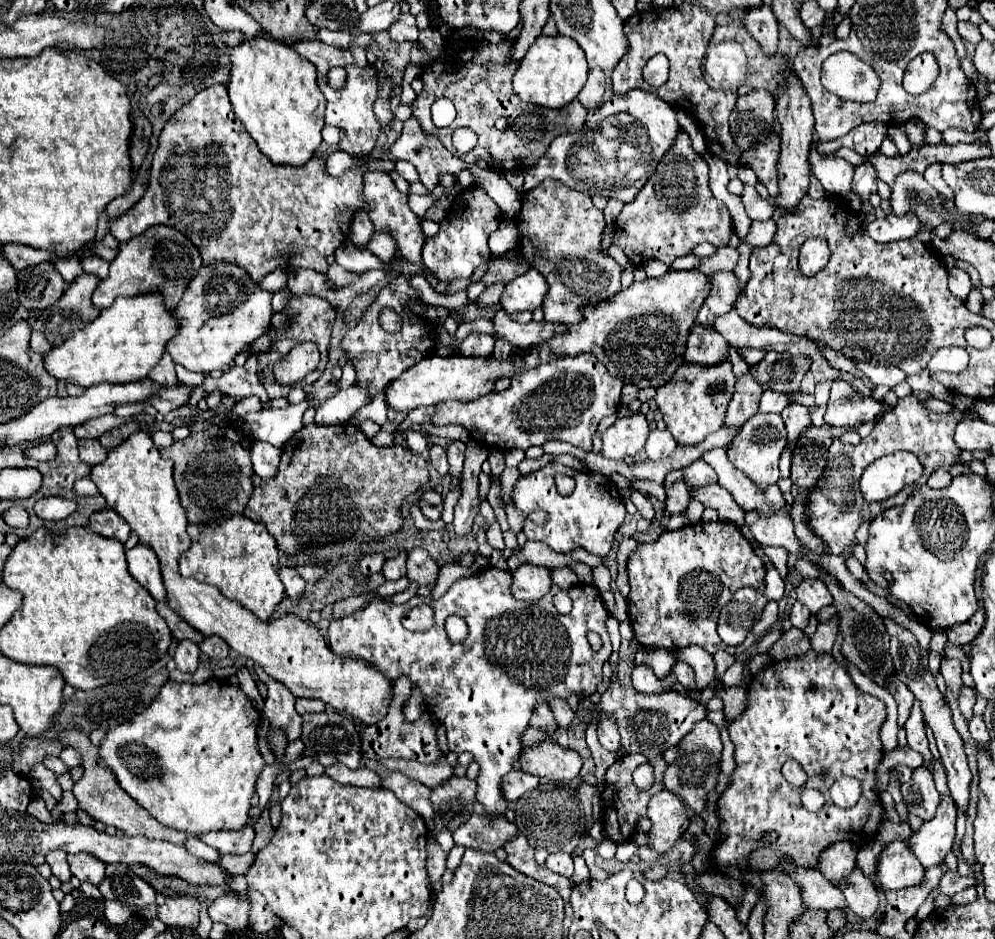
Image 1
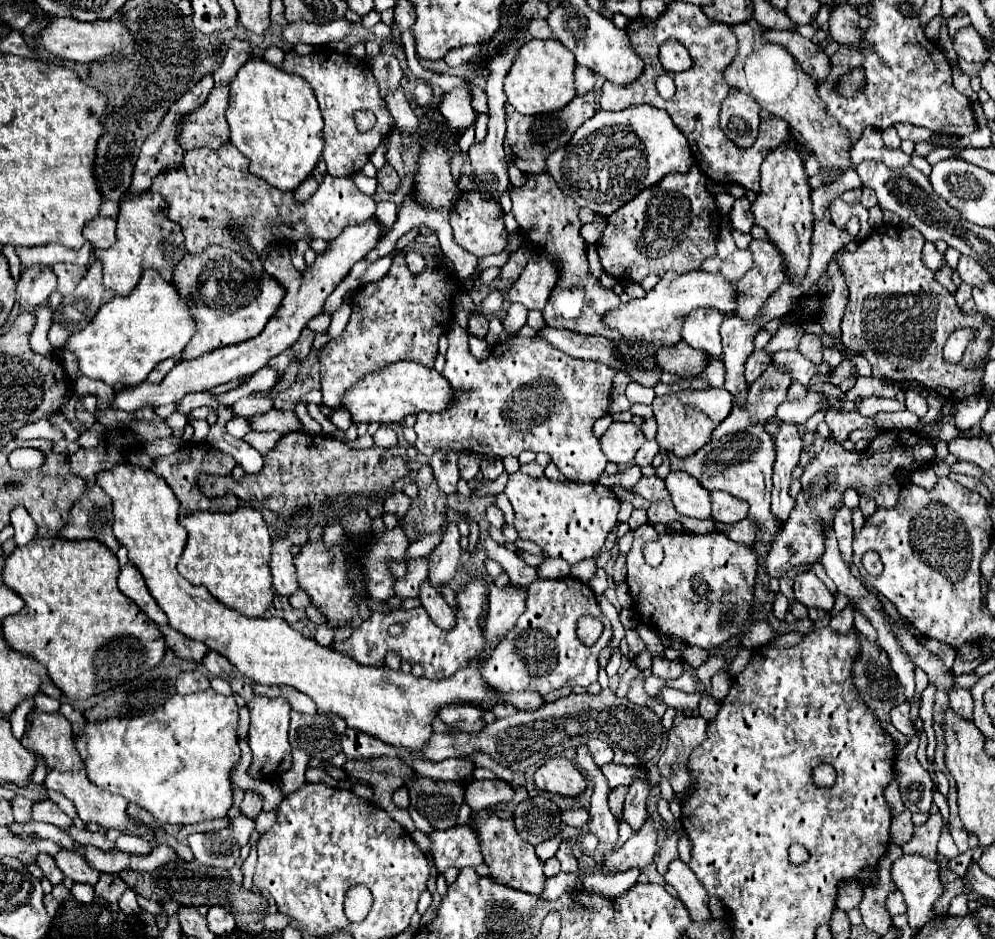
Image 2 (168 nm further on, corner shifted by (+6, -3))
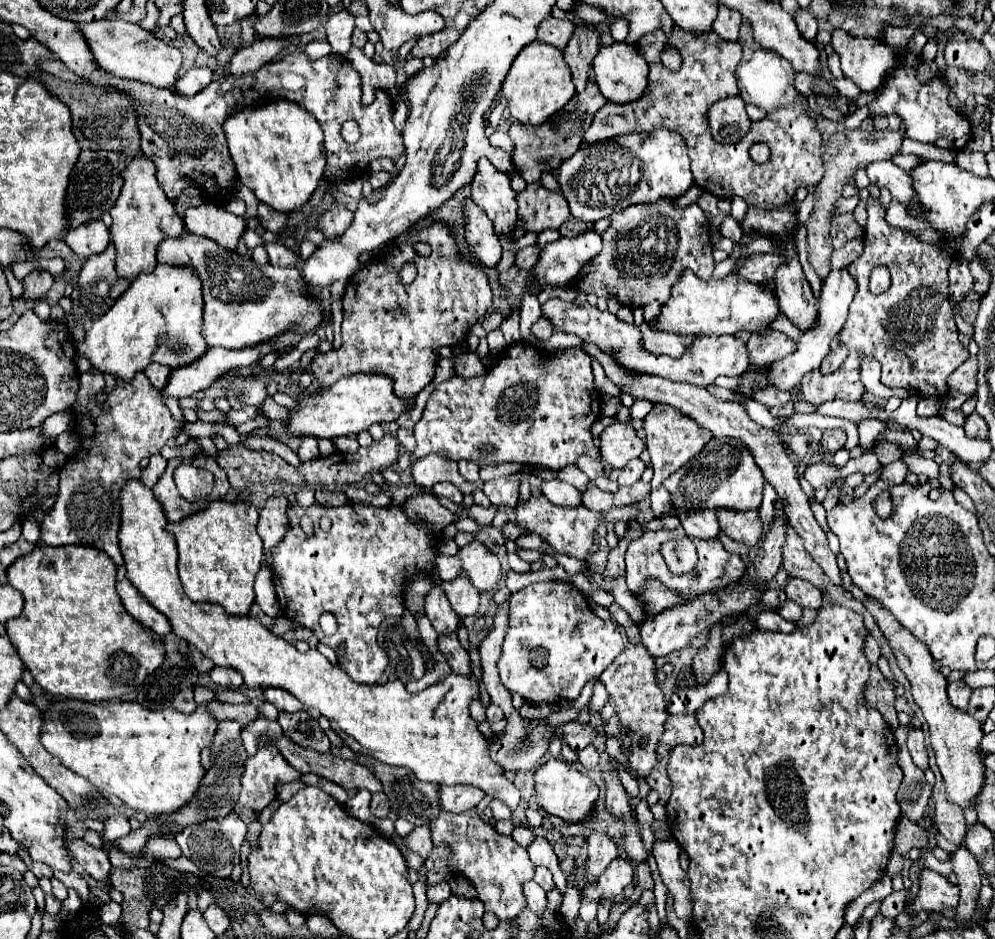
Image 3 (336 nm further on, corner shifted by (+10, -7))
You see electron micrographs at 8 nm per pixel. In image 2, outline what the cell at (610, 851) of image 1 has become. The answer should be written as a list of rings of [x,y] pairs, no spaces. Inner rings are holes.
[[[645,822],[643,828],[623,844],[623,848],[604,855],[604,865],[613,872],[623,872],[629,868],[641,870],[653,862],[655,852],[657,852],[657,832],[651,822]]]

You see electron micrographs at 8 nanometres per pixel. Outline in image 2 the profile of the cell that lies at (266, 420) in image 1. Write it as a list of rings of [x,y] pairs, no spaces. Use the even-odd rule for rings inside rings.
[[[233,416],[233,418],[229,420],[229,424],[227,424],[227,432],[229,432],[231,436],[235,436],[235,438],[243,438],[247,432],[251,432],[247,418]]]

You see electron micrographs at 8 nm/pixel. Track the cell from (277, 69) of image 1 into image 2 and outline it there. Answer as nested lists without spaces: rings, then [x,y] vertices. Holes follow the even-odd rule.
[[[253,58],[241,66],[231,82],[227,122],[231,126],[231,144],[249,160],[249,172],[263,178],[267,184],[293,192],[307,176],[317,168],[319,156],[323,152],[323,118],[309,84],[295,74],[283,74],[281,68],[267,64],[261,58]]]

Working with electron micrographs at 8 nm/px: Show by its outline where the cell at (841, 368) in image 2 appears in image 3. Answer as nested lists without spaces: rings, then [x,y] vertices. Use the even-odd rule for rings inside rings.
[[[867,200],[867,214],[865,250],[847,266],[857,282],[857,294],[851,302],[849,318],[843,326],[843,334],[839,334],[839,342],[849,348],[849,358],[829,376],[821,376],[817,370],[805,374],[801,380],[801,392],[813,406],[837,398],[851,402],[863,398],[865,390],[859,380],[859,352],[881,362],[881,382],[885,386],[905,388],[919,396],[935,398],[943,398],[949,392],[949,374],[969,358],[969,350],[957,340],[957,326],[947,290],[947,268],[955,254],[947,250],[947,246],[925,246],[915,236],[889,226],[879,200]],[[877,266],[885,266],[891,272],[891,286],[875,296],[869,292],[869,276]]]

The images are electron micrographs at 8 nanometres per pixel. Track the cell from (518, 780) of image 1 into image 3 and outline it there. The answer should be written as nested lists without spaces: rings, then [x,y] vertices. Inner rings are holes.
[[[471,784],[441,786],[441,808],[447,812],[465,812],[475,808],[483,800],[485,792]]]

